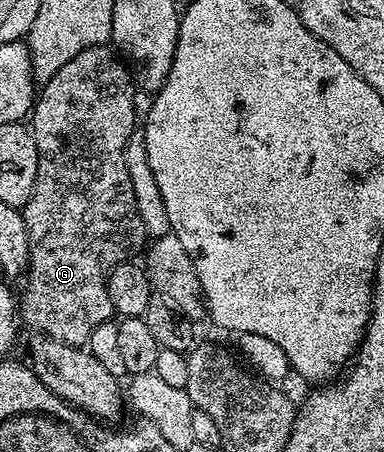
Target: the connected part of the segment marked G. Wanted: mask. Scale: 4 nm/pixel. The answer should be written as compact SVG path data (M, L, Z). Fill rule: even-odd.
M95 44L93 48L82 50L78 55L65 59L56 69L56 73L47 77L43 81L44 89L40 92L40 97L30 108L30 131L34 142L38 146L38 174L34 182L34 190L30 198L24 203L22 215L26 234L28 235L28 270L26 281L28 289L22 296L22 320L29 324L29 329L43 332L45 336L61 340L67 344L77 346L87 345L89 338L102 326L102 322L113 319L112 303L108 293L108 275L117 268L118 265L131 261L136 251L145 247L149 239L146 226L142 222L142 214L138 212L138 202L134 198L134 182L130 182L130 170L126 166L124 151L128 145L128 139L132 133L137 131L136 124L136 96L138 89L132 79L131 72L128 71L123 59L111 47Z

